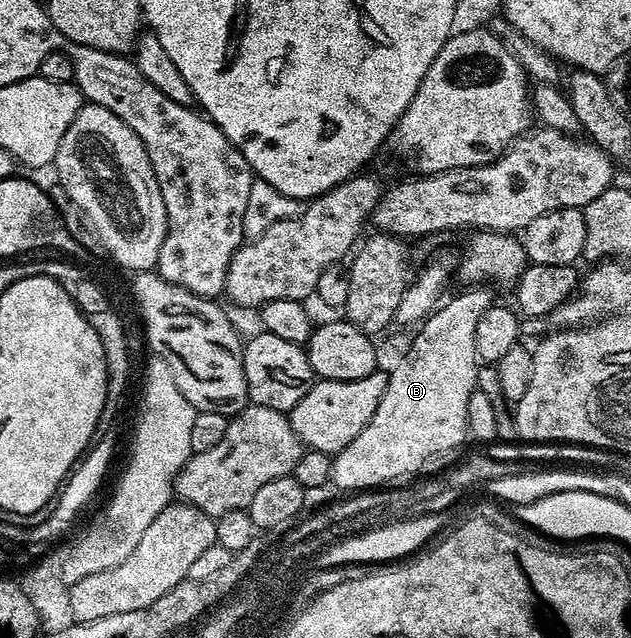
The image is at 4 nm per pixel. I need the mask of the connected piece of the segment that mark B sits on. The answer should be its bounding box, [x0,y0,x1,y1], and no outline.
[332,286,494,490]

